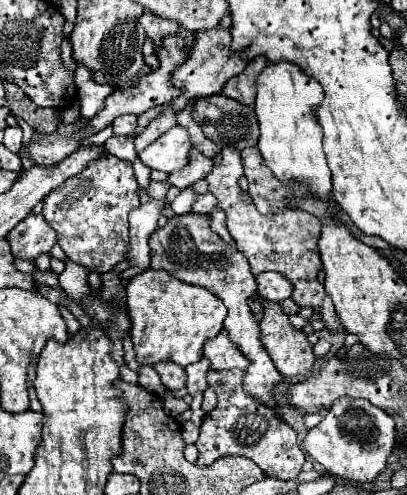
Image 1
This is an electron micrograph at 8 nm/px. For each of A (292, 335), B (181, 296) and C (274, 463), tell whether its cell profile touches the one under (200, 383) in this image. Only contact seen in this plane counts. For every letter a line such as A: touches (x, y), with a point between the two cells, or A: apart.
A: apart
B: touches (193, 362)
C: touches (206, 377)

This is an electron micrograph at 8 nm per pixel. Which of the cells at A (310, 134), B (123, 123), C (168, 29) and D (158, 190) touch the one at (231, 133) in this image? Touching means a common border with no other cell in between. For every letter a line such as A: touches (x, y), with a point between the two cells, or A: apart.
A: touches (257, 125)
B: apart
C: apart
D: apart

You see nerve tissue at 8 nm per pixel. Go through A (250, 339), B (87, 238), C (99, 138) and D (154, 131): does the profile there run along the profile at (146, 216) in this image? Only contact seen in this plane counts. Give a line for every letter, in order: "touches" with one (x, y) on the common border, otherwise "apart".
A: touches (149, 248)
B: touches (128, 230)
C: apart
D: apart

